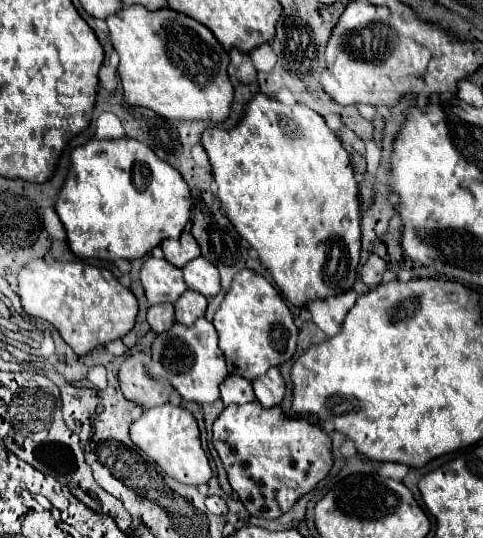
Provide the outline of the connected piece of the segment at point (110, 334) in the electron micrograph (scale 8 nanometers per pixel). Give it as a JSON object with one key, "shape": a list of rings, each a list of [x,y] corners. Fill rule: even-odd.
{"shape":[[[29,261],[17,275],[19,297],[23,309],[39,319],[49,321],[73,347],[77,355],[91,353],[97,345],[105,345],[113,339],[127,335],[137,317],[137,299],[123,287],[115,275],[97,265],[81,261]]]}

